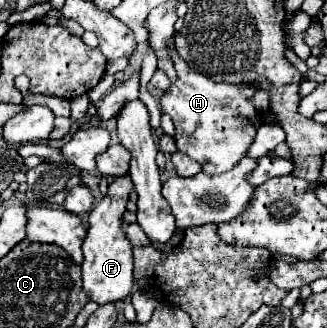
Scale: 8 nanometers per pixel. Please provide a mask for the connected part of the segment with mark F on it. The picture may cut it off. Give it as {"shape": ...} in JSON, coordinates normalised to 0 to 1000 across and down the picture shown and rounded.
{"shape":[[[398,534],[355,540],[330,570],[324,601],[275,643],[275,692],[269,692],[257,747],[251,747],[251,765],[257,765],[257,802],[251,802],[257,869],[251,869],[251,881],[263,887],[275,918],[287,918],[300,930],[373,918],[404,893],[404,875],[410,875],[404,741],[385,729],[379,698],[373,698],[373,649],[385,643],[391,588],[404,582],[404,570],[410,564],[398,552]]]}

